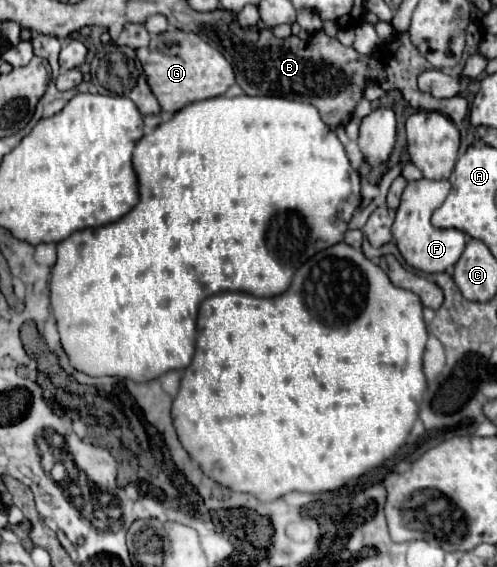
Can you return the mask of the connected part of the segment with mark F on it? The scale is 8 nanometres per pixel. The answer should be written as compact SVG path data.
M419 179L407 183L403 195L401 195L401 205L397 209L397 217L393 223L393 237L397 241L399 253L411 265L413 269L419 269L423 273L443 273L449 267L457 263L461 257L461 251L465 249L467 237L463 231L457 229L435 229L431 227L429 219L433 211L445 201L447 193L451 189L449 181L431 181L431 179Z

